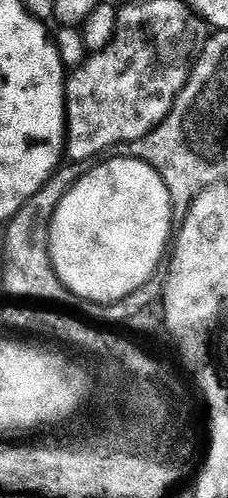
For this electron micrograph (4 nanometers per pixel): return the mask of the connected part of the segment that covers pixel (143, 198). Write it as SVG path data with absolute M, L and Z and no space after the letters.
M124 156L124 158L113 158L103 164L98 163L95 169L89 171L73 188L72 186L62 197L52 218L49 232L48 253L50 263L53 265L53 271L63 282L65 288L72 291L77 296L78 301L91 304L117 304L123 300L129 299L139 289L144 288L146 284L152 281L152 276L158 268L167 248L171 236L171 226L173 224L173 214L175 207L171 201L170 191L162 176L154 168L144 162L144 160Z

